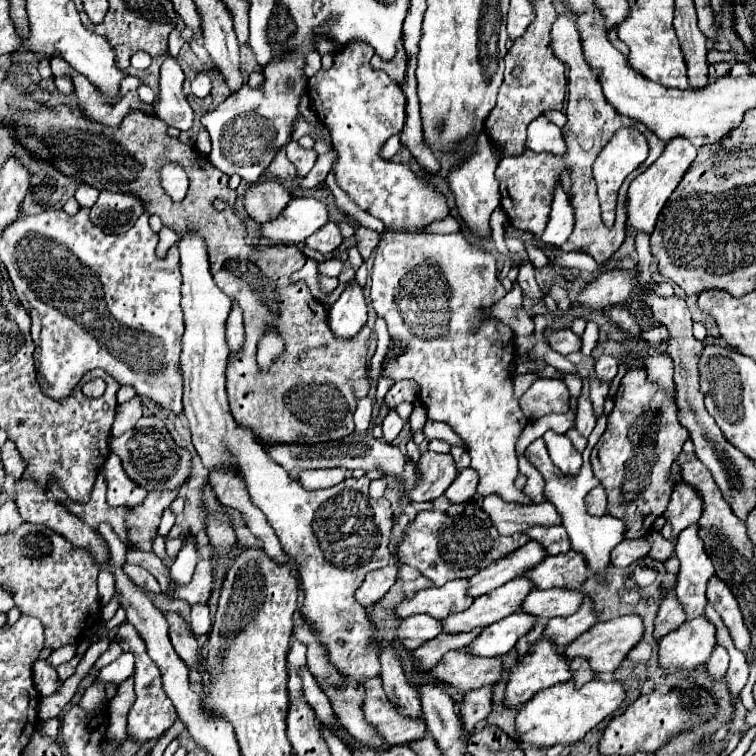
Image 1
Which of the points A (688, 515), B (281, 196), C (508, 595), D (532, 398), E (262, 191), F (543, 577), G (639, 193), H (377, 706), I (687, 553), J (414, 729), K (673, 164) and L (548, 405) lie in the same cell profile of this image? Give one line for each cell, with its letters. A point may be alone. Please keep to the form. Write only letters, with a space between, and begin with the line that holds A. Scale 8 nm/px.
A
B E
C
D L
F
G K
H J
I

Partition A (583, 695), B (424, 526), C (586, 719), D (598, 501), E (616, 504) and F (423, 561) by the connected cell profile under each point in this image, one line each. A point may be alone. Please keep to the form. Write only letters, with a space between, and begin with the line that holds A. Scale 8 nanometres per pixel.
A C
B F
D
E

